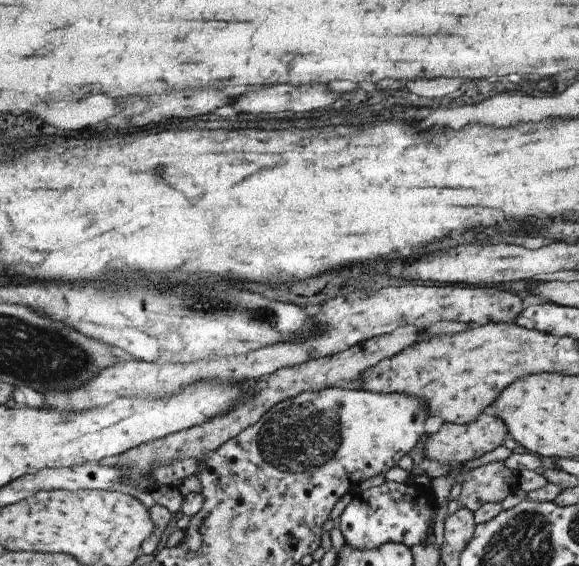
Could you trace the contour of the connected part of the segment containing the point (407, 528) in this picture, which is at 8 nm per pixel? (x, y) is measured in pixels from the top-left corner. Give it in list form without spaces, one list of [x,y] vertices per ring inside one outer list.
[[[383,482],[363,492],[355,491],[352,500],[341,512],[337,526],[341,530],[345,546],[351,546],[355,550],[371,550],[387,542],[400,543],[410,548],[427,539],[427,532],[431,531],[434,523],[434,507],[430,486],[420,488],[413,482]]]

